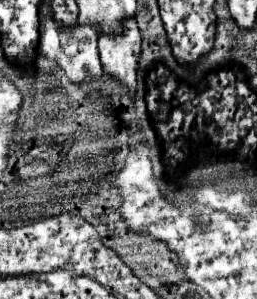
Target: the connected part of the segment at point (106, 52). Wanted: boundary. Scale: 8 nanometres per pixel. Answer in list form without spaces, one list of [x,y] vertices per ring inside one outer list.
[[[125,18],[121,24],[121,34],[99,34],[101,64],[107,74],[115,76],[119,82],[129,86],[129,96],[135,92],[137,62],[141,56],[141,34],[135,18]]]

